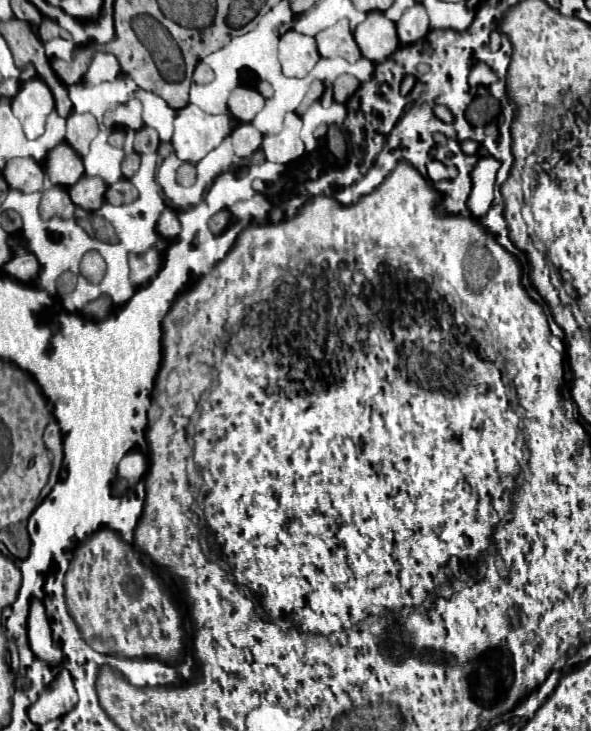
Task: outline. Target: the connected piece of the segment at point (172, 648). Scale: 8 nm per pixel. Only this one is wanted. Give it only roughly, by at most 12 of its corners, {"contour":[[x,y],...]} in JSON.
{"contour":[[119,532],[75,548],[65,604],[99,654],[183,658],[175,600]]}

